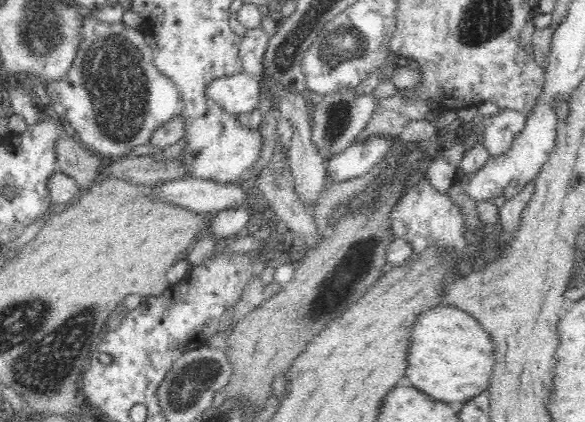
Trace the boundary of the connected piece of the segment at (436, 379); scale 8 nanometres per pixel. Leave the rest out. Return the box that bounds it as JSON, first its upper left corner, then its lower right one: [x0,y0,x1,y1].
[405,305,495,406]

